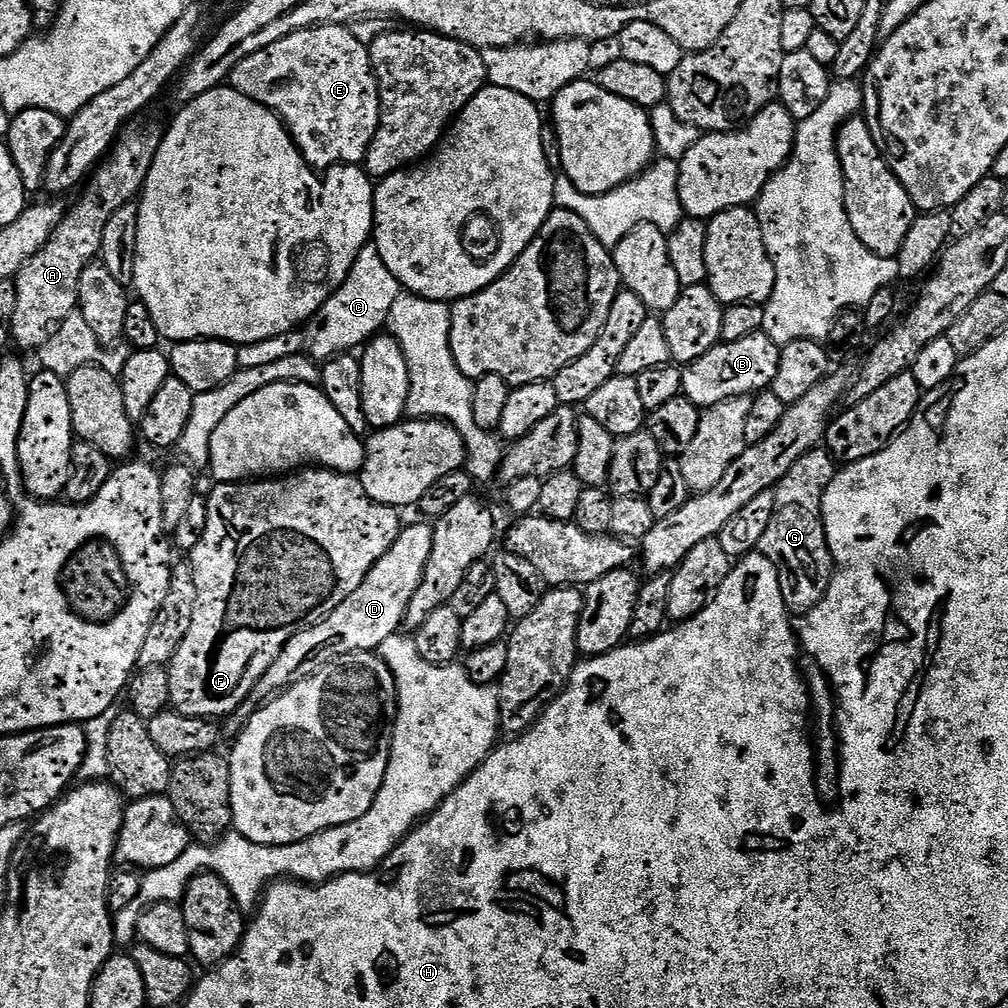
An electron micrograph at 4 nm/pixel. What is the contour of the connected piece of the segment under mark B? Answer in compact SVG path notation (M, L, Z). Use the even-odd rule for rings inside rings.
M764 331L750 334L738 342L721 342L712 347L702 358L683 369L684 386L682 395L690 398L700 409L709 408L726 398L752 396L771 389L778 374L781 345L776 344Z

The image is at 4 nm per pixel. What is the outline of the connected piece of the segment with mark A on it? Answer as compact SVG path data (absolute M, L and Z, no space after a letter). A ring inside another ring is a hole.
M125 127L120 133L111 152L83 185L80 201L65 211L62 222L50 234L46 246L42 246L42 250L38 250L38 254L34 254L34 258L30 258L15 276L16 305L10 333L13 345L41 349L51 338L53 329L77 311L80 302L78 278L82 278L82 270L99 257L106 222L110 222L122 206L133 203L143 192L150 166L158 154L161 129L136 127Z

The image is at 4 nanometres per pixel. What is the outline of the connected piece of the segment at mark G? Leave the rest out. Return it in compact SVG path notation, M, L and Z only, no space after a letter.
M823 447L808 452L777 482L776 509L770 518L766 534L762 534L759 551L770 558L778 570L782 598L789 613L807 614L816 609L832 580L834 565L832 551L828 549L828 535L824 529L824 495L836 477L837 461Z

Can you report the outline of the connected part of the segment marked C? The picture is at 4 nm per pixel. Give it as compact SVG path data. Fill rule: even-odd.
M370 242L358 254L342 287L320 307L320 311L308 321L303 330L288 332L285 336L275 336L257 344L239 345L236 353L240 367L270 366L270 362L278 362L278 358L300 356L307 348L317 362L351 353L367 344L387 325L390 306L394 306L394 302L401 295L400 281L386 266L386 262L382 262L382 254L378 254L375 243Z

